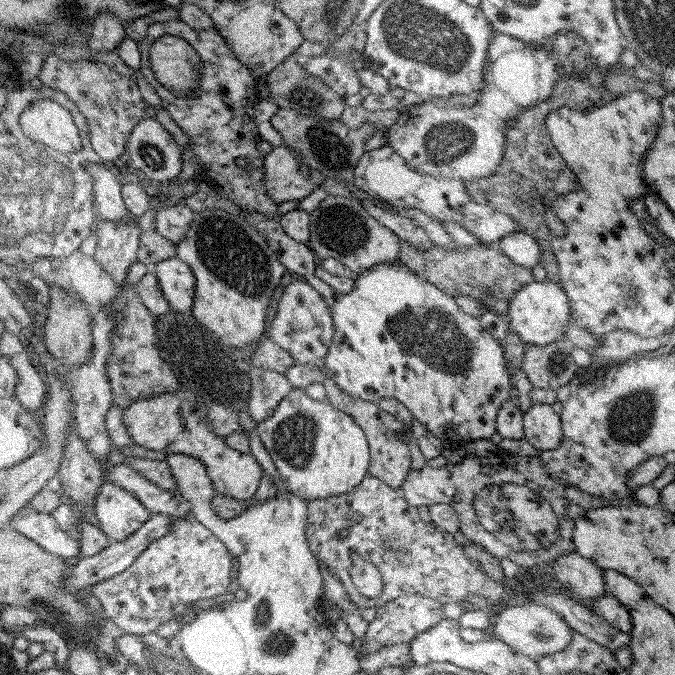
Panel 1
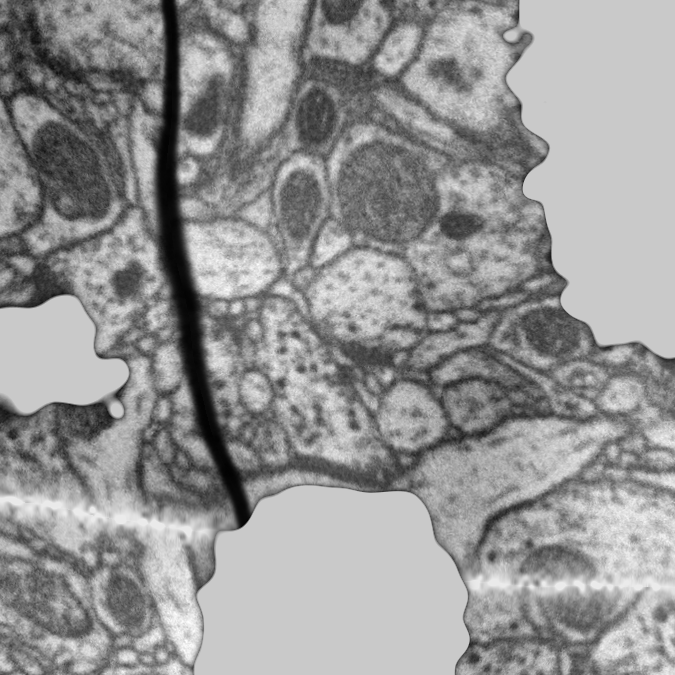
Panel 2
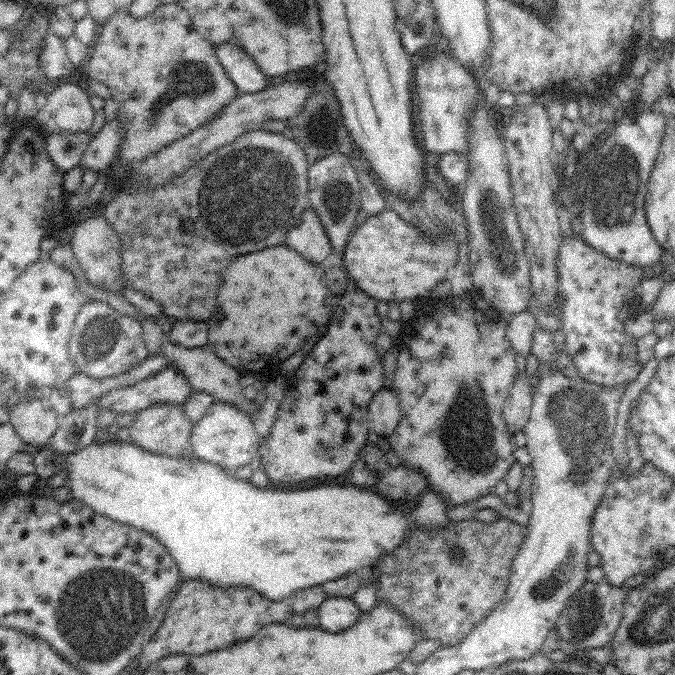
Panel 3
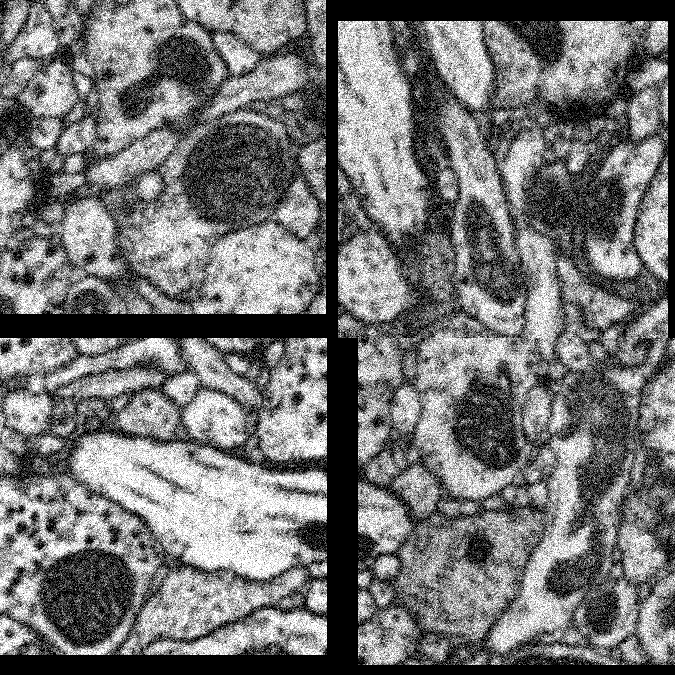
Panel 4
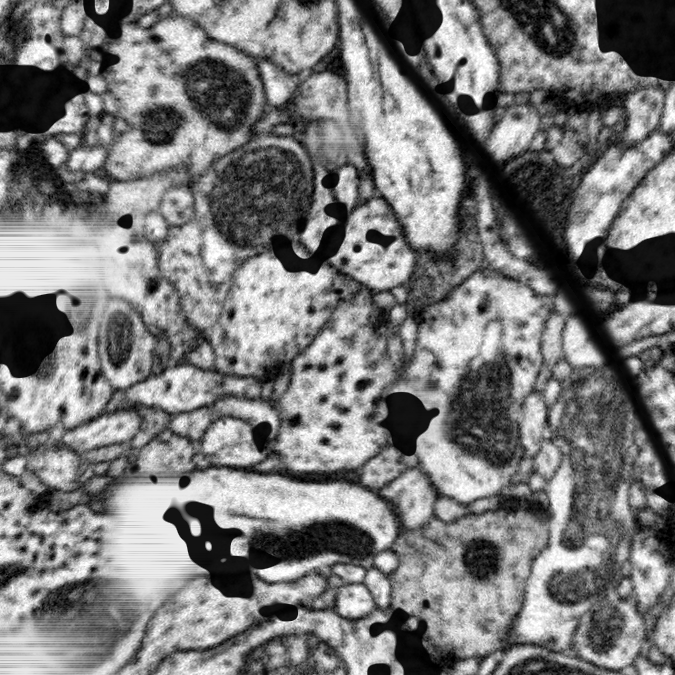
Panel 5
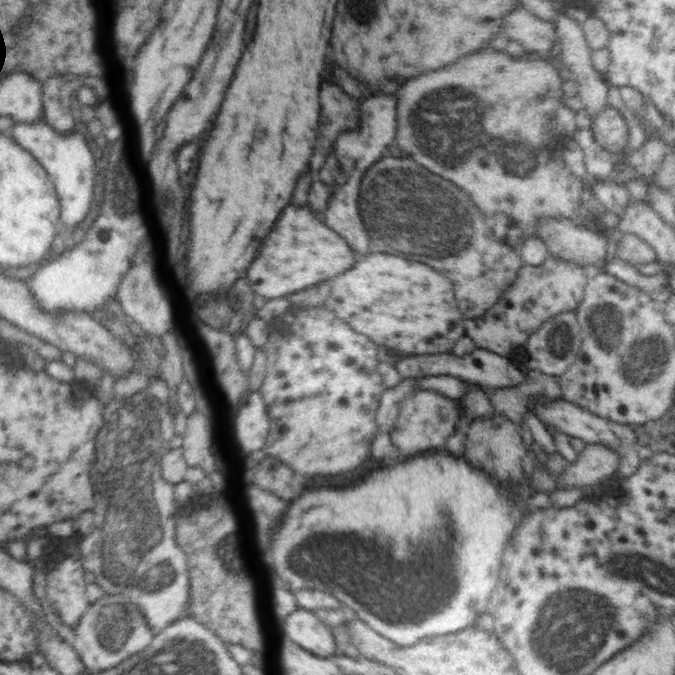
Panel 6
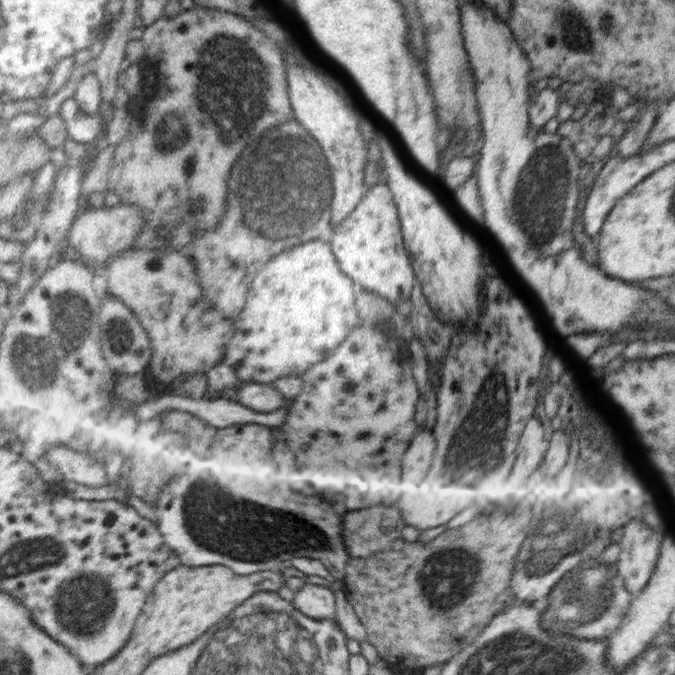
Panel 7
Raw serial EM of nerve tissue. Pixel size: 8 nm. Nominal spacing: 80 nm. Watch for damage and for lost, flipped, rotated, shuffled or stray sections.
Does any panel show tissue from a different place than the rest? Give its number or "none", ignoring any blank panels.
1

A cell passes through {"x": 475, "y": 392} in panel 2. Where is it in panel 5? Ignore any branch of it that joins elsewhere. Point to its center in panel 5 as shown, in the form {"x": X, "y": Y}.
{"x": 163, "y": 457}

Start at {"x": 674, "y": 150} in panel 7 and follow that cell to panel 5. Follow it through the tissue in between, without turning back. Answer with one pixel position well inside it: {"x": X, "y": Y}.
{"x": 615, "y": 174}

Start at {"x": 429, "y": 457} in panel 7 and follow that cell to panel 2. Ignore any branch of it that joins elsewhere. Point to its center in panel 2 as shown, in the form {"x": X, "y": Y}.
{"x": 257, "y": 395}

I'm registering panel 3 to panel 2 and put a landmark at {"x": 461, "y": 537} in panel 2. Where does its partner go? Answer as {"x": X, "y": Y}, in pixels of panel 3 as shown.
{"x": 194, "y": 544}

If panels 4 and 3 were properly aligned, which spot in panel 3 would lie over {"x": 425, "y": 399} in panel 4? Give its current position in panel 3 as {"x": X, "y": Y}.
{"x": 405, "y": 409}

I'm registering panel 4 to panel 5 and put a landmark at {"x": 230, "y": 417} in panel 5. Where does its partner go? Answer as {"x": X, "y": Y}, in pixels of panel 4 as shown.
{"x": 218, "y": 392}

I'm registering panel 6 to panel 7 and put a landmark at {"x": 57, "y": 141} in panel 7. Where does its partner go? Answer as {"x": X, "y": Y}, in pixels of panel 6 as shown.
{"x": 640, "y": 171}

